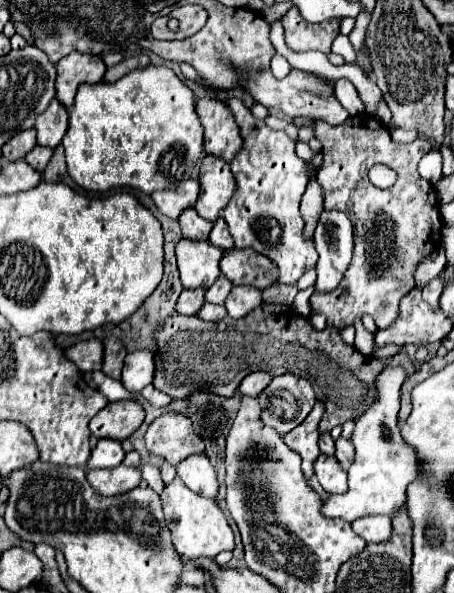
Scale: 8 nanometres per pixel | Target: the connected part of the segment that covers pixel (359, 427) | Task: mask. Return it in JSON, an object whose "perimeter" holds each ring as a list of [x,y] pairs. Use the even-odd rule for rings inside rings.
{"perimeter":[[[387,367],[377,377],[379,397],[355,423],[353,445],[355,461],[349,469],[349,491],[343,495],[331,495],[325,501],[325,515],[341,517],[345,521],[355,521],[365,515],[387,515],[391,517],[397,509],[405,509],[407,485],[417,481],[421,475],[421,461],[413,453],[411,445],[405,445],[399,429],[399,389],[405,381],[403,367]]]}

